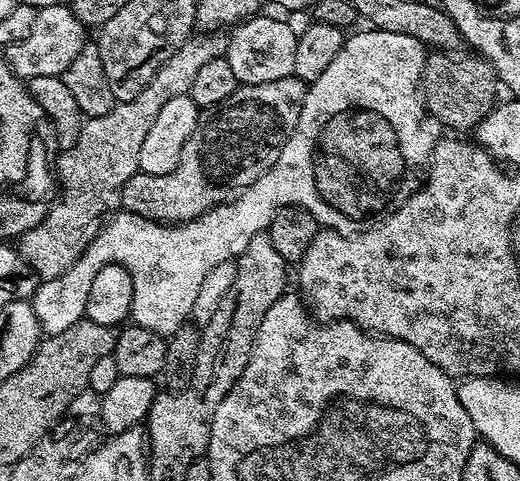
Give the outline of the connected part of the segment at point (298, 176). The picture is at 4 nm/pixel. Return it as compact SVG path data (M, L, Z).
M376 29L348 34L341 49L329 66L311 82L295 126L295 132L285 141L277 161L253 185L240 191L234 199L219 203L195 219L182 223L157 223L134 215L131 211L118 210L104 223L97 237L81 253L76 263L56 279L44 279L35 288L29 302L41 325L44 336L56 335L67 327L67 299L82 300L85 281L105 265L121 265L133 277L133 305L130 322L158 335L169 337L178 327L191 318L193 300L213 265L230 263L253 241L264 234L273 217L282 207L303 207L317 220L320 228L335 231L338 235L362 235L382 223L400 207L413 192L419 190L433 149L441 138L441 125L437 117L427 110L421 98L423 66L428 48L417 37L405 33L389 33Z

